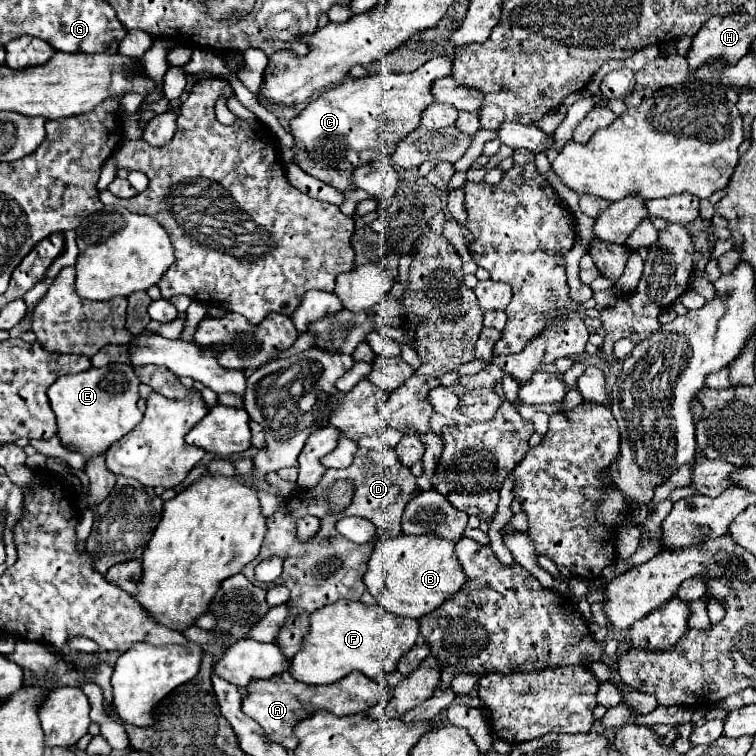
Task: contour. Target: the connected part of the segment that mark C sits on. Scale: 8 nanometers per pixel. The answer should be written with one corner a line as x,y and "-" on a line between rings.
440,57
440,59
430,59
428,63
420,65
412,73
378,73
362,79
348,79
340,83
336,89
328,89
312,101
298,117
292,119
292,135
296,139
296,157
294,163
308,175
320,179
326,185
332,185
339,191
354,189
354,183
350,181
352,167
358,167
362,163
370,163
374,159
382,159
386,153
392,151
392,147
404,139
410,131
414,131
420,125
420,115
422,111
434,101
430,87
436,79
452,75
452,59

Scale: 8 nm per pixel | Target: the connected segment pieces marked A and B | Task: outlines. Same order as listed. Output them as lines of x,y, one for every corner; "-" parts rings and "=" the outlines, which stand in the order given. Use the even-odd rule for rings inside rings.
283,672
275,680
256,681
248,687
246,697
242,699
242,707
244,713
248,717
252,717
256,723
260,723
260,727
268,733
268,737
276,743
280,743
282,747
296,749
298,747
298,739
294,735
294,727
298,721
314,715
320,709
326,709
330,713
336,715
352,715
352,713
362,713
372,709
376,703
382,703
384,699
388,699
390,695
390,687
386,687
382,681
378,679
370,679
366,675
360,673
350,673
344,679
340,679
338,683
332,685
322,685
322,687
312,687
312,685
300,685
289,672
=
398,535
376,545
376,551
368,561
364,583
386,611
420,619
440,607
448,597
456,595
466,583
466,573
458,563
450,539
438,535

